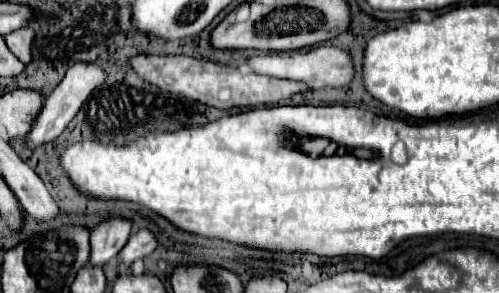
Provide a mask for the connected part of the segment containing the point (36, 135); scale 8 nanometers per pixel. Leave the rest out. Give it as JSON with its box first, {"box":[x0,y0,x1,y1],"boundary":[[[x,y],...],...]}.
{"box":[28,61,106,147],"boundary":[[[80,61],[78,65],[72,65],[66,71],[66,77],[60,81],[60,85],[48,95],[48,99],[44,103],[44,109],[40,111],[32,131],[28,133],[28,145],[36,147],[36,145],[42,145],[42,143],[48,143],[48,141],[56,139],[66,129],[66,125],[74,119],[74,115],[78,113],[82,103],[88,99],[88,95],[98,85],[102,85],[102,81],[106,81],[106,71],[100,65],[94,65],[94,63],[88,63],[88,61]]]}

